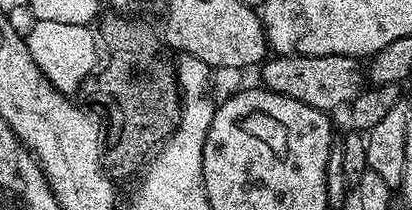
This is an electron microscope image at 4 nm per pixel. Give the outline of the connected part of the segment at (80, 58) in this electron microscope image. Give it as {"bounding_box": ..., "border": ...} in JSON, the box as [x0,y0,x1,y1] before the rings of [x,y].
{"bounding_box":[25,20,101,96],"border":[[[34,20],[25,30],[25,41],[29,56],[41,68],[41,72],[53,84],[53,88],[62,94],[71,96],[82,87],[88,78],[96,73],[95,65],[99,62],[101,42],[91,26],[81,24],[57,24],[54,20]]]}

